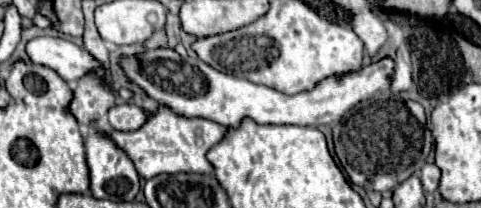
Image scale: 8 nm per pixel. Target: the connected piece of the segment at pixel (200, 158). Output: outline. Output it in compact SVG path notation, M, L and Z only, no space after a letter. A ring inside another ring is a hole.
M160 104L156 112L152 112L146 120L146 124L134 132L108 132L112 142L128 154L128 158L134 162L136 172L150 180L160 174L210 174L212 166L206 160L206 152L218 144L224 136L226 128L218 122L206 120L206 118L186 118L176 112L172 112L168 106Z

